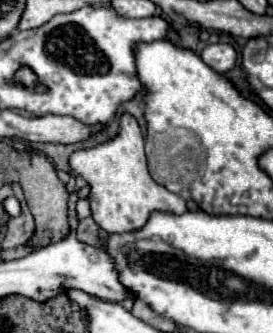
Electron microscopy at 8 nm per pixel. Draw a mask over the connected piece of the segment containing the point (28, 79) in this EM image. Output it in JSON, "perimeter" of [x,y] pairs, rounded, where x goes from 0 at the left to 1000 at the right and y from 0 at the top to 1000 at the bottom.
{"perimeter":[[[73,204],[66,210],[66,222],[59,222],[59,246],[73,246],[73,252],[88,252],[95,264],[117,264],[117,270],[139,270],[139,276],[154,276],[161,264],[139,252],[139,240],[132,240],[132,222],[110,210],[110,204]]]}

